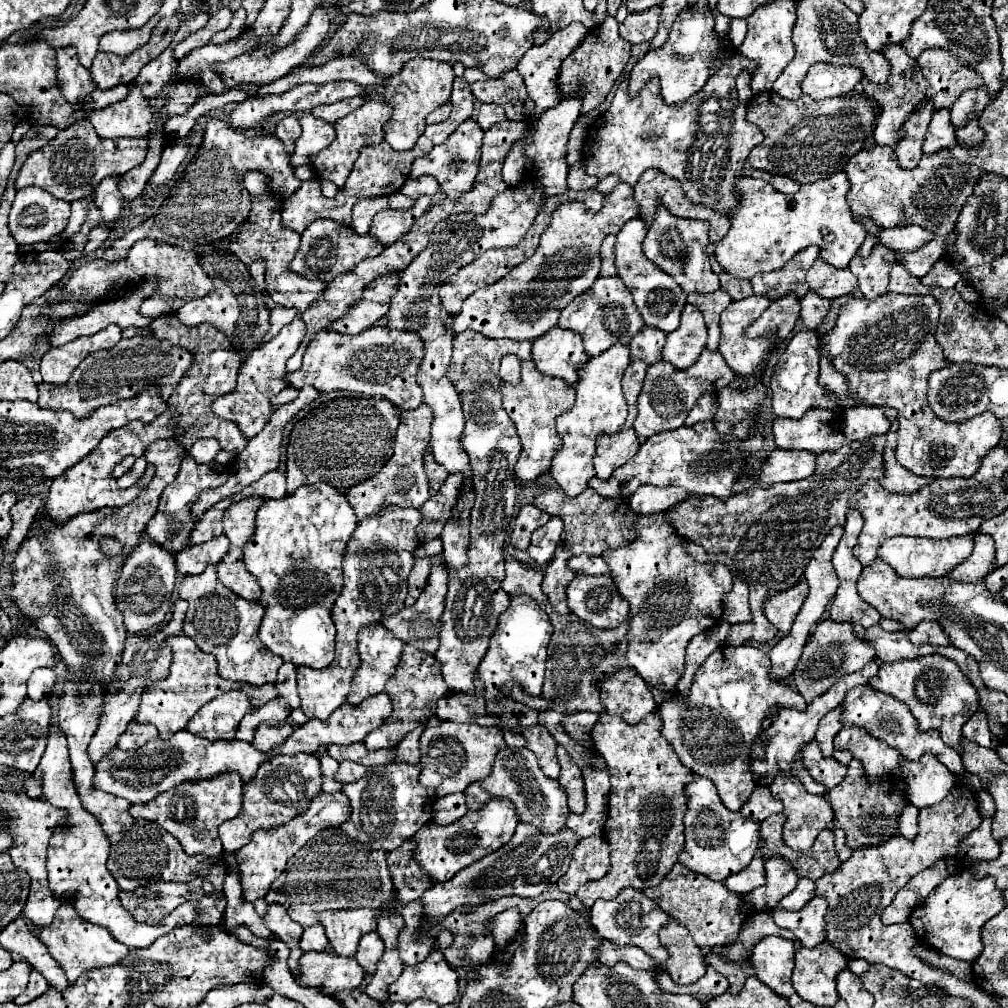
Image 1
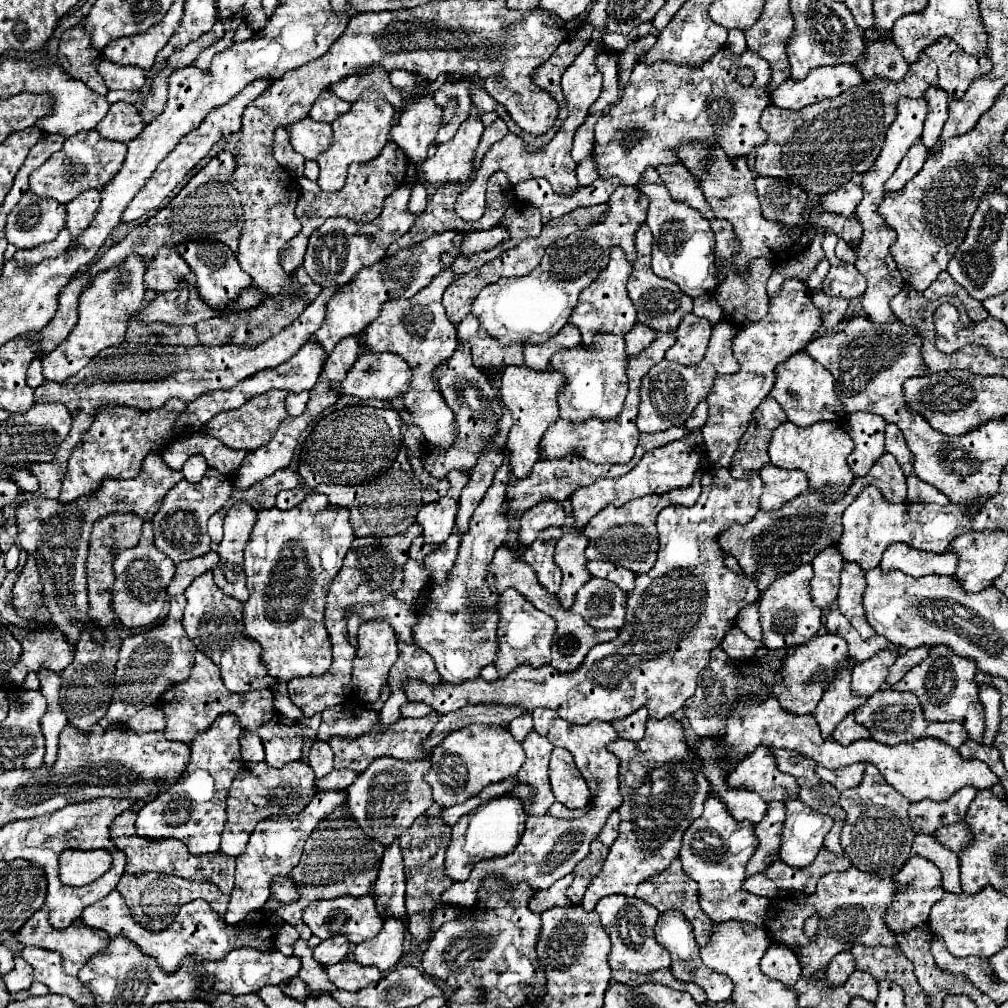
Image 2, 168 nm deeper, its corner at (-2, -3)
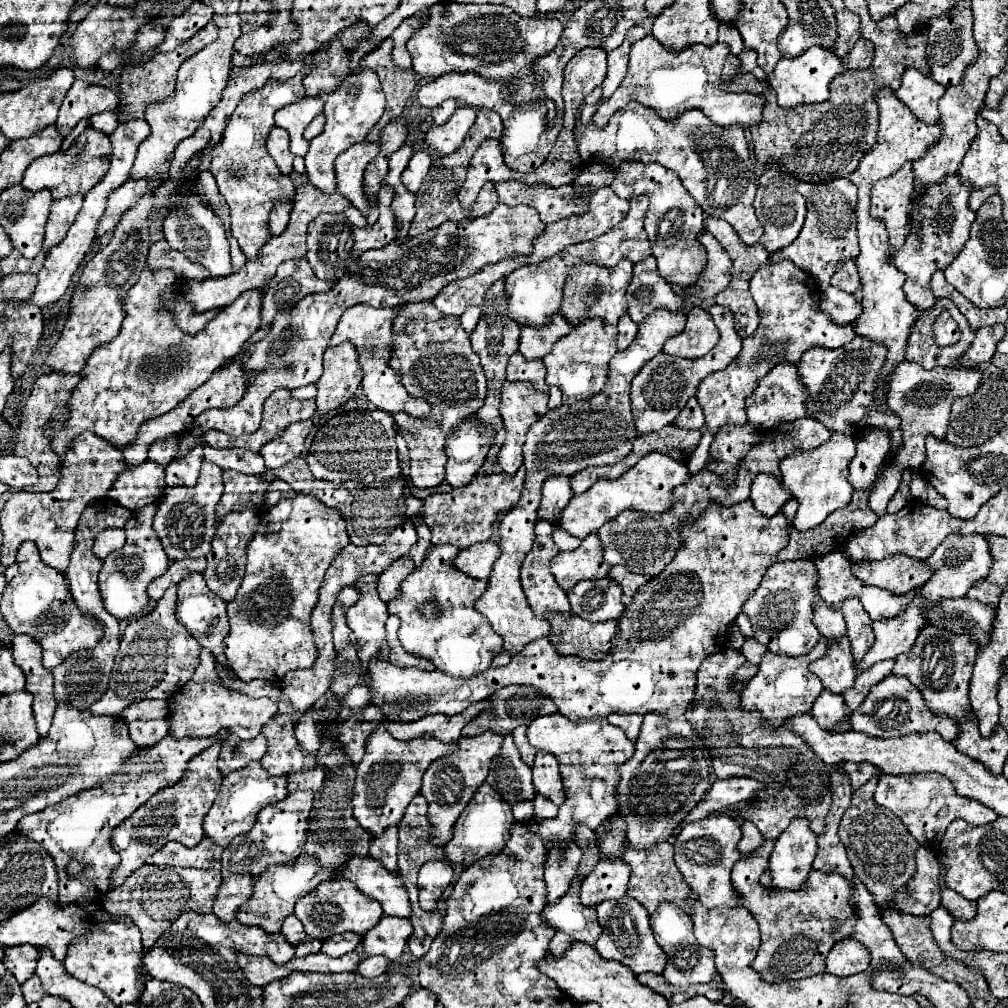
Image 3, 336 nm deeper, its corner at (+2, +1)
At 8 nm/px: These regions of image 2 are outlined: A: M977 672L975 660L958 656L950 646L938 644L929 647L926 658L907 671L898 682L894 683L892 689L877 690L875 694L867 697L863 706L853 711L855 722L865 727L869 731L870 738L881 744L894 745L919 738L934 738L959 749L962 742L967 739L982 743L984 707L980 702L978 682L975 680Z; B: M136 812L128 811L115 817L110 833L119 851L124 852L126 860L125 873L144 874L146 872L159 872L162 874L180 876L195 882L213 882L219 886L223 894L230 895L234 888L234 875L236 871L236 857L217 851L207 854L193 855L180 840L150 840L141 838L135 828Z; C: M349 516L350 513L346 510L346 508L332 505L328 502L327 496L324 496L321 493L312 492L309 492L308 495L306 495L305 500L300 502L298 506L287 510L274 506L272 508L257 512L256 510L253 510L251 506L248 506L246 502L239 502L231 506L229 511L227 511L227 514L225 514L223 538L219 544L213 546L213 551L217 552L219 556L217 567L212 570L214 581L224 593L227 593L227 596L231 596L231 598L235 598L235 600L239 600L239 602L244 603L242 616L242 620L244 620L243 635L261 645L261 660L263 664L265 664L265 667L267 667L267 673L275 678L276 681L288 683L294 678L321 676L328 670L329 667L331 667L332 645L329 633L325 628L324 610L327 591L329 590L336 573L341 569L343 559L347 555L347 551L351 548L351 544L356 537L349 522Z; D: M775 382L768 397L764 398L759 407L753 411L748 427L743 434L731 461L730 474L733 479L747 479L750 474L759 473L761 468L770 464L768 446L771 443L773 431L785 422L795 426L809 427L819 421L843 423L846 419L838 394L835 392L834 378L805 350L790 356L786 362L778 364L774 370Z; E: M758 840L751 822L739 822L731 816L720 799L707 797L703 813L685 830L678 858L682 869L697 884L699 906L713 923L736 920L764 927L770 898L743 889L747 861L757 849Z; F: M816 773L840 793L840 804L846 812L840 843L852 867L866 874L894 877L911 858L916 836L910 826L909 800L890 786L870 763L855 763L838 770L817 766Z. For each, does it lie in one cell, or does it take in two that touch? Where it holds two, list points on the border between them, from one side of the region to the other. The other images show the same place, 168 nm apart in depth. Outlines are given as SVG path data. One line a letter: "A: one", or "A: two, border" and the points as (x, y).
A: two, border (891, 689), (910, 691), (918, 700), (923, 715), (928, 720), (958, 721), (969, 738)
B: one
C: two, border (258, 512), (254, 526), (243, 548), (243, 570), (248, 592), (248, 597), (243, 602)
D: two, border (768, 397), (778, 403), (788, 421)
E: one
F: two, border (866, 763), (859, 784), (839, 792)

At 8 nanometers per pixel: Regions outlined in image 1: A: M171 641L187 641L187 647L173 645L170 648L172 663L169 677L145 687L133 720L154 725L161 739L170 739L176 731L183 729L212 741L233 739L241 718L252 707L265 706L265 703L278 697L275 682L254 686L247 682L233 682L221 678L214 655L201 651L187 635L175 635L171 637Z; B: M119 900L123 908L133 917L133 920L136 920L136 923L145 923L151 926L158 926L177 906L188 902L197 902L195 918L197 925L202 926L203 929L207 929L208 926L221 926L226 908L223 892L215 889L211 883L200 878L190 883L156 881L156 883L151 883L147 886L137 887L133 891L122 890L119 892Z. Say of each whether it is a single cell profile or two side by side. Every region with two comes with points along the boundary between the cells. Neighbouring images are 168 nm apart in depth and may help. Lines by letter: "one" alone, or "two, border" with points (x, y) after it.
A: two, border (252, 706), (242, 690), (232, 689), (208, 701), (188, 721), (186, 728)
B: one

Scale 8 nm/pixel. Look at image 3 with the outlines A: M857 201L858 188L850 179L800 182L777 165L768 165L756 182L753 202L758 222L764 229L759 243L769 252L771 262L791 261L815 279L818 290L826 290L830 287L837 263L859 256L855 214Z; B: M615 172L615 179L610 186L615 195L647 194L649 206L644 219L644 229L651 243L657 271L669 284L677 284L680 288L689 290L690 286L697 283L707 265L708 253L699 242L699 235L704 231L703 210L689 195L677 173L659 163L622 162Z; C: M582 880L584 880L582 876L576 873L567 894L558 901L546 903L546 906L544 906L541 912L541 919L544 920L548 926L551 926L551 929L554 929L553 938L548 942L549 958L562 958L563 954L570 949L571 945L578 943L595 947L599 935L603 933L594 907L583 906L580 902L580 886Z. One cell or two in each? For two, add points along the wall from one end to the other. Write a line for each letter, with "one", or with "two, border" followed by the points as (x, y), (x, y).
A: two, border (797, 180), (796, 189), (804, 198), (806, 207), (802, 226), (787, 245), (770, 254)
B: one
C: one

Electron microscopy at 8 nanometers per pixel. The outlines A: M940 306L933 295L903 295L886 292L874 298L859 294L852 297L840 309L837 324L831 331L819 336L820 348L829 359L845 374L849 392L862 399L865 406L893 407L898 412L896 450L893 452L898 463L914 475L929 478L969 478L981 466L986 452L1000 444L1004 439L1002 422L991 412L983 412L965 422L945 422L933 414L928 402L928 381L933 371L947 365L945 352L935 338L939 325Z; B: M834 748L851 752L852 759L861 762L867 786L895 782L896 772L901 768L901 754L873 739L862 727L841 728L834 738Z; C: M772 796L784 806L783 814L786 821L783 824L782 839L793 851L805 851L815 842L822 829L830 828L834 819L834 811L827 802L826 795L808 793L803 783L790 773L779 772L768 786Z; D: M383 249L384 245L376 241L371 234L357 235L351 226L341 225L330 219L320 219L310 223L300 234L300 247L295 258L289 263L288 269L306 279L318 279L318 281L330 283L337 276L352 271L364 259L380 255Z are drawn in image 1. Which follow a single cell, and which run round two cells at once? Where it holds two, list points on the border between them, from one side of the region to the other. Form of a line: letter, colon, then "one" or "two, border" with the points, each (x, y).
A: one
B: one
C: one
D: one

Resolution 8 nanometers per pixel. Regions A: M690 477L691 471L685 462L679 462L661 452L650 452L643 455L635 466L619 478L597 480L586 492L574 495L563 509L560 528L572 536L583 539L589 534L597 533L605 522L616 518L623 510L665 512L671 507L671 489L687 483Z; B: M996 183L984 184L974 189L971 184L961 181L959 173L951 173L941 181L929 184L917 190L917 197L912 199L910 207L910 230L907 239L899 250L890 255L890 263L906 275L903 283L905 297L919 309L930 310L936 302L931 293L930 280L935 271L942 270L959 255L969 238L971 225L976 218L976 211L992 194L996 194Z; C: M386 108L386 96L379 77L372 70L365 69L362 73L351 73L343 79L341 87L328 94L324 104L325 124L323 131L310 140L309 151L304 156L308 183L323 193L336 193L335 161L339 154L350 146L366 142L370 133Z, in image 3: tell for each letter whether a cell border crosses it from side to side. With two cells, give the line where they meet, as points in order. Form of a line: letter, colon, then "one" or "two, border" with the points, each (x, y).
A: one
B: two, border (973, 188), (968, 197), (968, 203), (975, 211)
C: one

